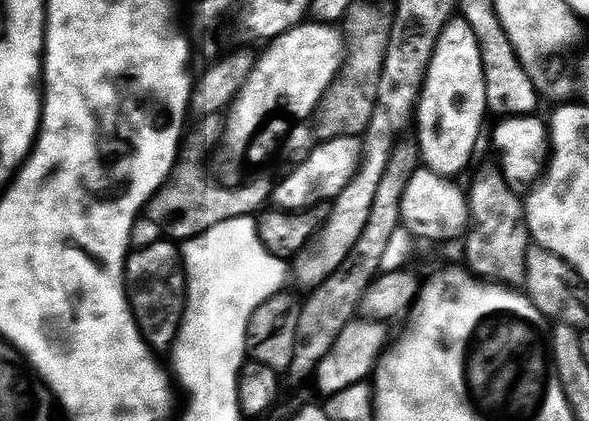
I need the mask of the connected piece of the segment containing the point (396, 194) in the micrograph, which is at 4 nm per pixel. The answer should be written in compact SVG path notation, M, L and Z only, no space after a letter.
M401 139L390 154L384 177L380 180L379 191L376 192L375 203L372 204L371 215L360 240L355 248L346 254L336 272L325 278L309 294L310 298L303 303L300 324L297 326L297 346L293 353L292 364L288 371L298 382L304 382L315 373L318 364L334 346L340 332L355 319L362 298L378 274L381 273L381 262L390 236L401 225L399 206L402 203L404 188L408 180L421 165L421 150L415 139Z

